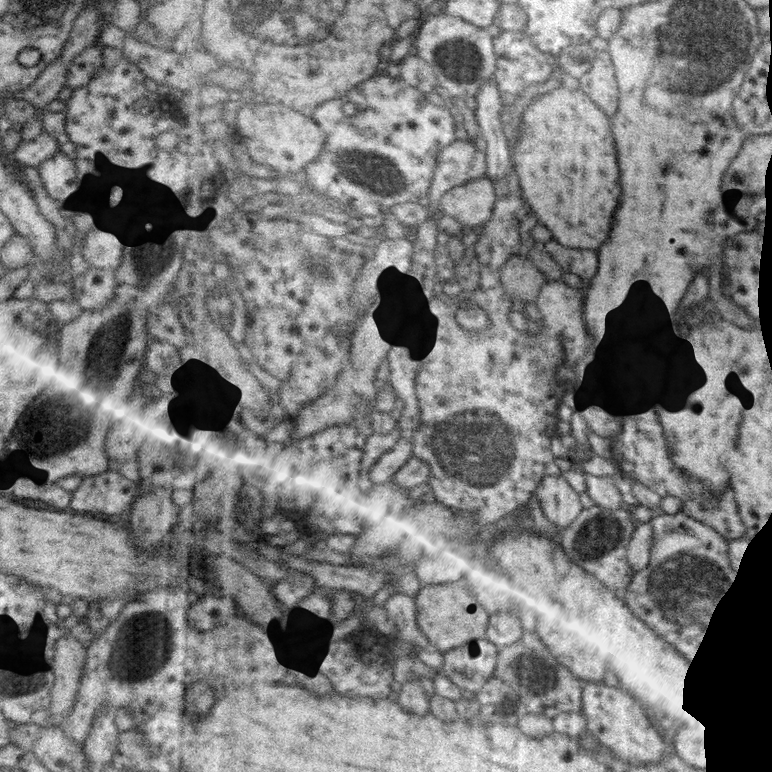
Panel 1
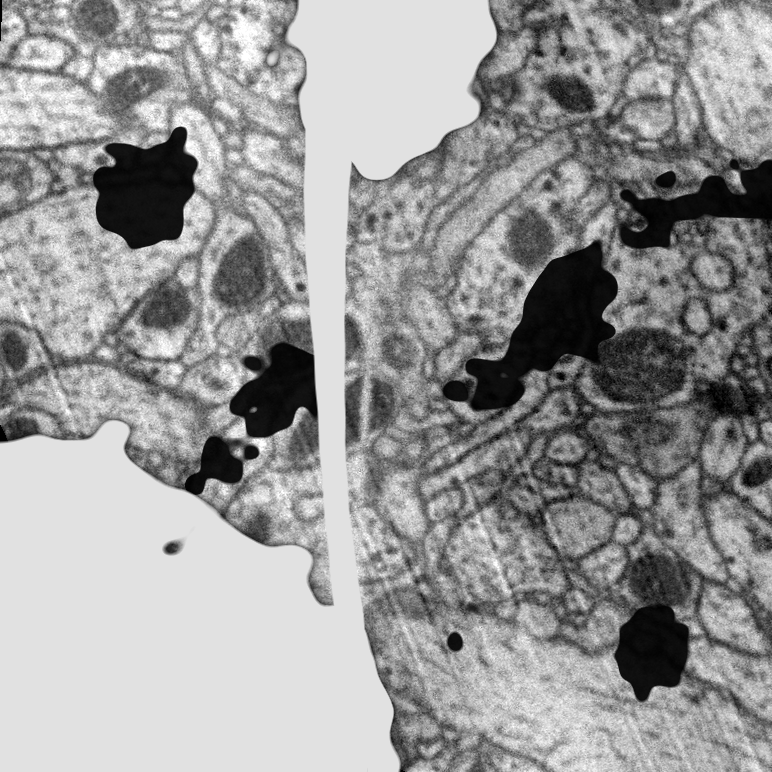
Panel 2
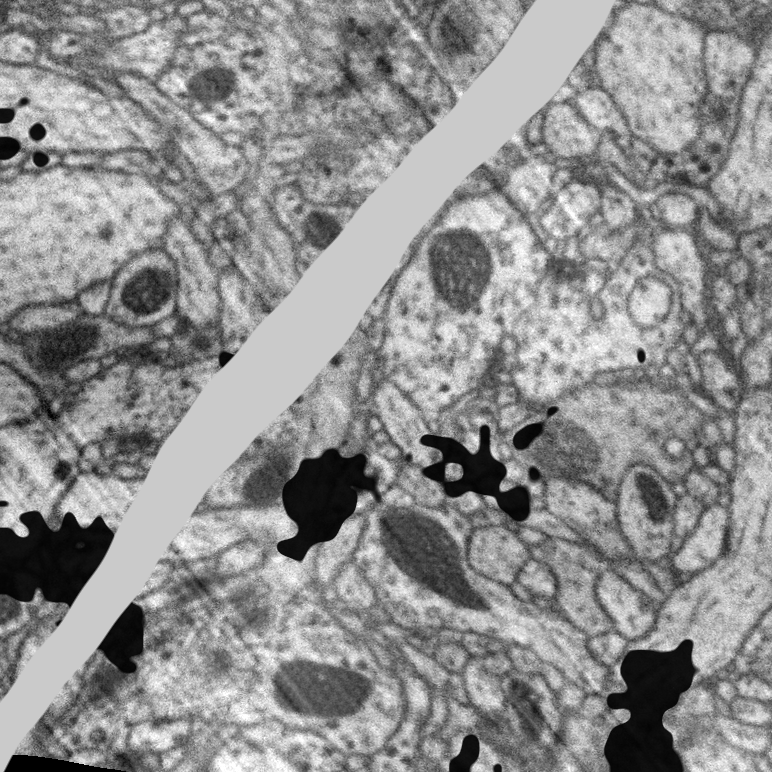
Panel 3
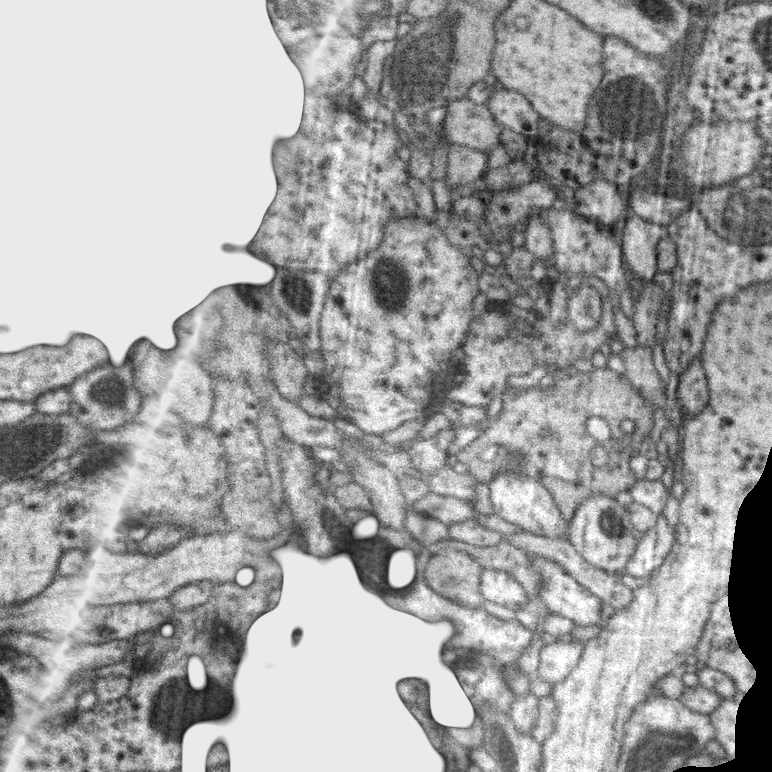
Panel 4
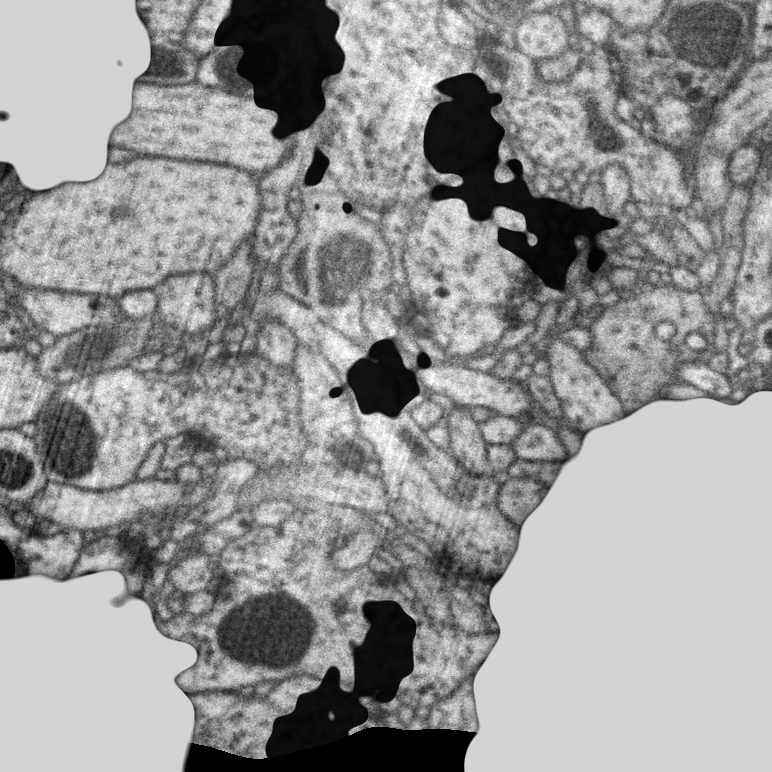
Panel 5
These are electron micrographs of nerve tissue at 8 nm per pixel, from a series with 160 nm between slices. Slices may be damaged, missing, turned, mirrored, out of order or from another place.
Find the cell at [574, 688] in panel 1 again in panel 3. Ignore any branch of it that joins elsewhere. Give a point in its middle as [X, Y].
[577, 569]

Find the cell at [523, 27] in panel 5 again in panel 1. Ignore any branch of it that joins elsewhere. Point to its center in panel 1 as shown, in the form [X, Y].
[471, 204]

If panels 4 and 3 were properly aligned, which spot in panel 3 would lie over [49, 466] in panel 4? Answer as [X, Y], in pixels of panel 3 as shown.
[79, 366]

